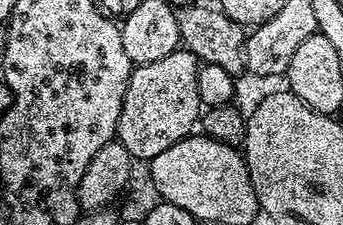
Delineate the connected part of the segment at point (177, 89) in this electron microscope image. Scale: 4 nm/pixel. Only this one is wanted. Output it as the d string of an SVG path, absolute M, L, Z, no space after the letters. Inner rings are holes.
M185 47L174 49L165 59L134 66L129 87L119 116L117 140L126 147L136 162L150 163L161 151L169 151L173 143L192 136L191 129L200 124L201 102L198 75L201 62Z

